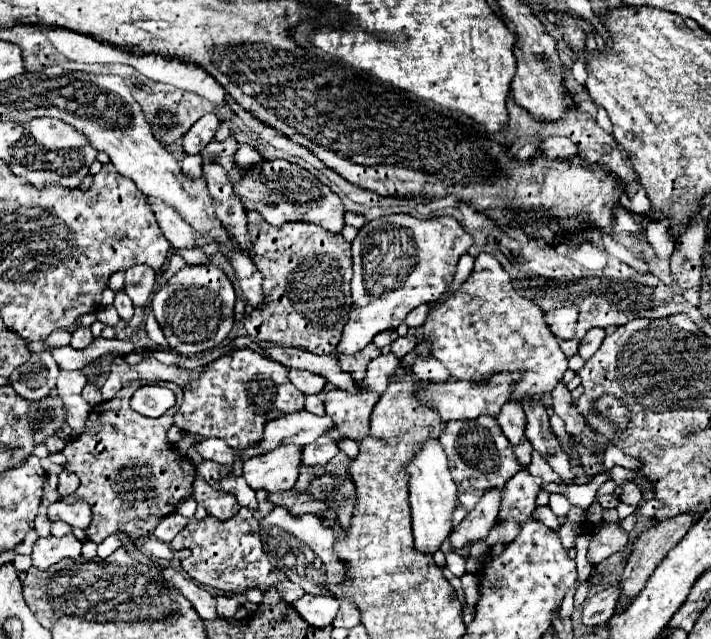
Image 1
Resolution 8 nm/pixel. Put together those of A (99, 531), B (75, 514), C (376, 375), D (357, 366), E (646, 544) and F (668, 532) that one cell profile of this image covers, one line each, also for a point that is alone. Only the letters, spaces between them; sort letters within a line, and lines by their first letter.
A
B
C
D
E F

